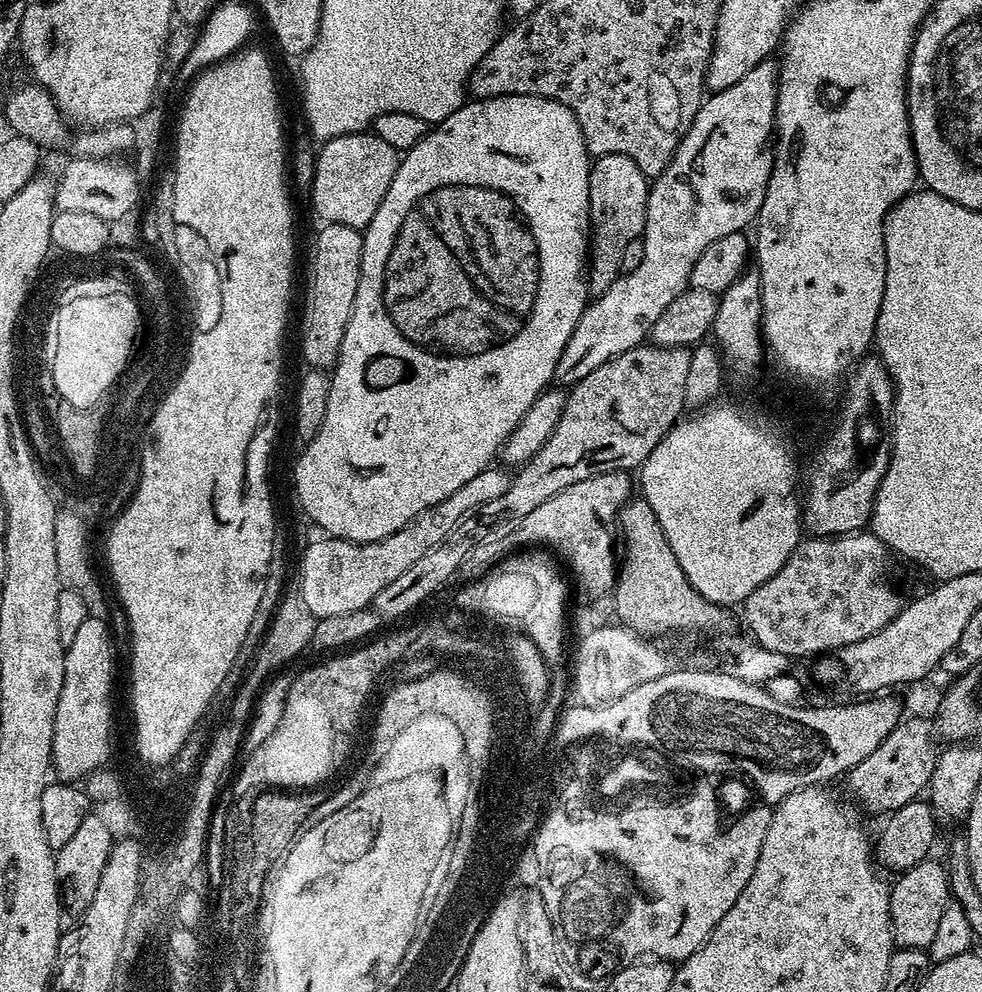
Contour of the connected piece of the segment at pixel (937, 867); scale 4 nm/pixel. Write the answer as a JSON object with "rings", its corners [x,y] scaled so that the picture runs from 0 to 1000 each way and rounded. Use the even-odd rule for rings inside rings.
{"rings":[[[953,865],[935,869],[935,873],[924,875],[911,884],[906,895],[906,929],[909,949],[918,956],[944,957],[951,950],[959,920],[967,910],[965,876]]]}

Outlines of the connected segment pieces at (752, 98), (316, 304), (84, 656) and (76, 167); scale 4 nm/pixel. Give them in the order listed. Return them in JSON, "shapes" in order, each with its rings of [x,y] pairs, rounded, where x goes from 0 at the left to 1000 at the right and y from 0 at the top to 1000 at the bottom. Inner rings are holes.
{"shapes":[[[[785,59],[777,60],[764,71],[764,75],[760,75],[760,79],[747,83],[747,87],[739,87],[739,91],[724,94],[713,106],[703,131],[684,154],[678,171],[663,182],[660,191],[654,268],[632,276],[621,292],[606,299],[595,311],[593,321],[589,321],[589,329],[585,329],[585,337],[580,337],[580,345],[576,345],[576,353],[572,353],[568,361],[564,380],[567,388],[588,387],[601,377],[601,373],[609,373],[609,369],[637,353],[653,350],[661,342],[674,313],[678,313],[678,308],[682,308],[682,304],[702,289],[703,272],[707,272],[707,264],[711,264],[715,252],[719,252],[723,244],[739,240],[739,236],[758,234],[761,226],[765,227],[773,219],[786,174],[791,80],[791,66]]],[[[330,226],[327,231],[318,246],[318,263],[314,266],[314,287],[310,290],[310,340],[305,343],[310,363],[318,373],[334,373],[342,366],[356,325],[360,296],[365,292],[371,247],[368,231],[347,226]]],[[[91,619],[88,627],[75,639],[75,647],[67,651],[65,658],[65,682],[63,700],[59,700],[59,716],[55,724],[55,748],[53,749],[53,773],[56,781],[65,788],[81,788],[105,775],[114,762],[114,641],[110,629],[98,619]]],[[[76,159],[61,173],[61,182],[55,185],[55,210],[57,214],[72,212],[82,216],[96,216],[96,220],[115,224],[133,215],[145,191],[138,182],[133,164],[121,165],[118,159]]]]}

